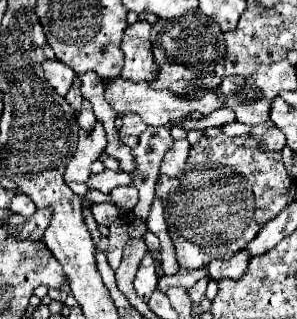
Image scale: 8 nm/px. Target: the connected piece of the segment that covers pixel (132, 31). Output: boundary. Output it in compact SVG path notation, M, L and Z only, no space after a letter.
M136 21L130 25L122 39L124 51L124 69L122 77L134 83L140 81L154 81L156 79L156 61L152 57L152 43L150 43L150 29L148 21Z

